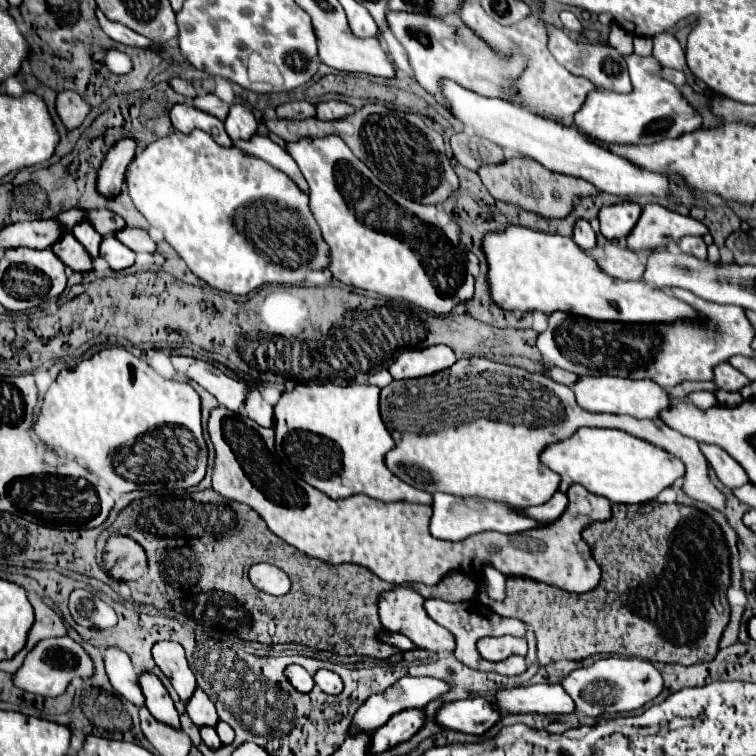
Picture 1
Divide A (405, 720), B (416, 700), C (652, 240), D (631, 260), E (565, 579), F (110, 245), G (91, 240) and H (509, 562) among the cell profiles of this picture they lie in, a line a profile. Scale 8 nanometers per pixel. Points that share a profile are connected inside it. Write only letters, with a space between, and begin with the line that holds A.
A
B
C
D
E H
F
G

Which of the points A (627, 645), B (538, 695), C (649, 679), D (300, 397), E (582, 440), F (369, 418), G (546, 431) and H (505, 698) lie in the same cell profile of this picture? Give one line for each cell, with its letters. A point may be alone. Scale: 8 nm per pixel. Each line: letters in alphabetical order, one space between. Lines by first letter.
A
B H
C
D F
E
G

